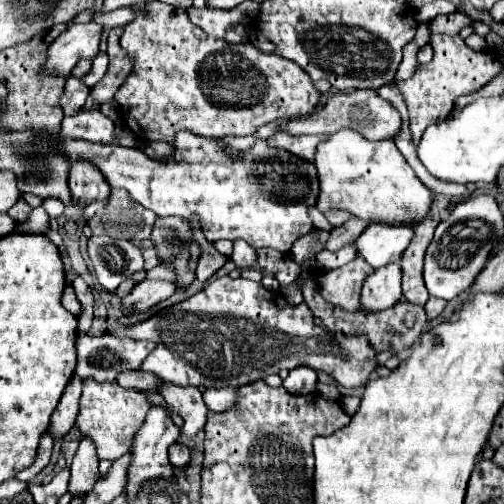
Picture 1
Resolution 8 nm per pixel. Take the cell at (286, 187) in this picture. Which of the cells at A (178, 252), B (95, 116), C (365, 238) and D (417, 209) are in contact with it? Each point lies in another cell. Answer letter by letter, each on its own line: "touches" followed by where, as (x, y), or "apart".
A: touches (176, 216)
B: touches (86, 140)
C: apart
D: touches (318, 181)

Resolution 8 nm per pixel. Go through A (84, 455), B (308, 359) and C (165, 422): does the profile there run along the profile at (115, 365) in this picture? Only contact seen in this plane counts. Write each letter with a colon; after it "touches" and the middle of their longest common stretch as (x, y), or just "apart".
A: apart
B: touches (137, 339)
C: apart

